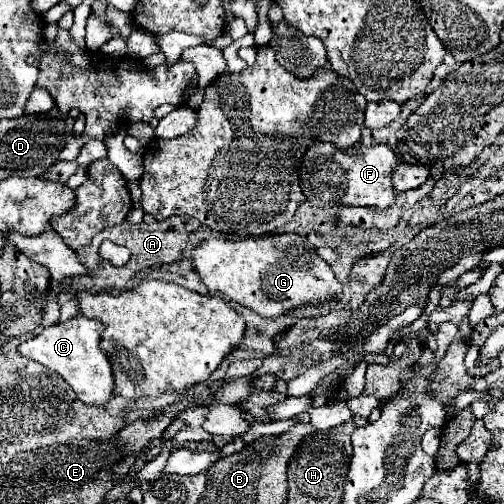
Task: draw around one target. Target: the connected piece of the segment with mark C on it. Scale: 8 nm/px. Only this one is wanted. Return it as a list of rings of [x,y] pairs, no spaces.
[[[76,315],[70,321],[46,327],[34,339],[22,341],[18,351],[24,357],[38,361],[44,367],[52,369],[54,373],[62,375],[66,383],[76,391],[80,401],[90,403],[90,405],[106,405],[114,391],[114,377],[112,377],[108,355],[100,349],[102,331],[104,331],[104,325],[100,321],[88,319],[84,315]]]

